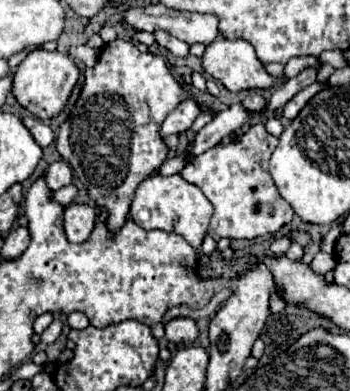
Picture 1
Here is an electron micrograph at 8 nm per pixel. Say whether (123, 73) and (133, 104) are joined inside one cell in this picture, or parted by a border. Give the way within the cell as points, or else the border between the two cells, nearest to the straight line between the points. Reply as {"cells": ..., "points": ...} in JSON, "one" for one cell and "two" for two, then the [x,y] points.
{"cells":"one","points":[[130,86]]}

